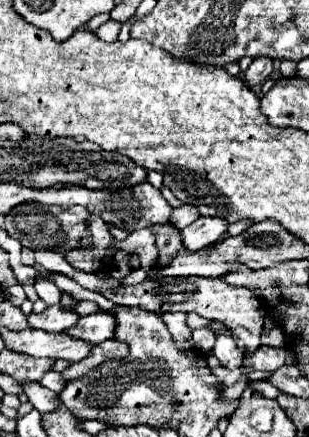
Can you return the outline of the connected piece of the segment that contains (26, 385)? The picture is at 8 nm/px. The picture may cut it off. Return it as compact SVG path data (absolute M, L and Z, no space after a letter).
M19 381L19 383L21 383L25 395L29 397L29 401L35 405L35 409L37 409L39 413L47 413L49 409L55 409L53 399L55 399L57 395L55 395L53 391L49 391L47 387L43 387L43 385L37 383L37 381Z

